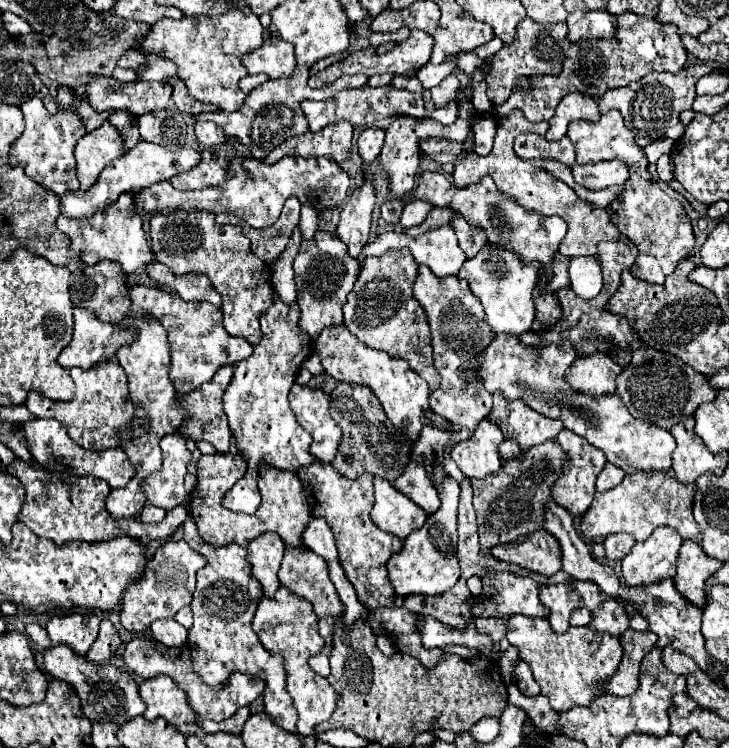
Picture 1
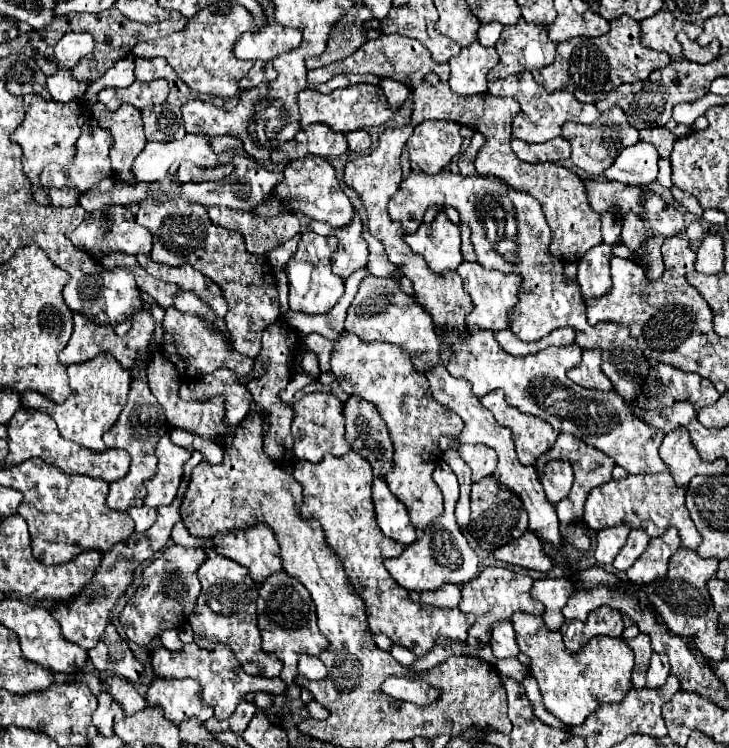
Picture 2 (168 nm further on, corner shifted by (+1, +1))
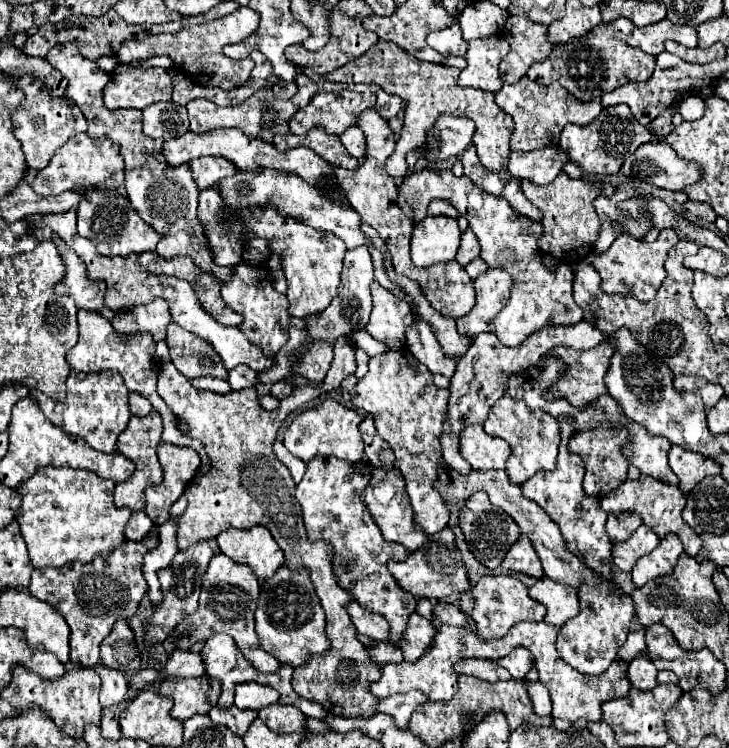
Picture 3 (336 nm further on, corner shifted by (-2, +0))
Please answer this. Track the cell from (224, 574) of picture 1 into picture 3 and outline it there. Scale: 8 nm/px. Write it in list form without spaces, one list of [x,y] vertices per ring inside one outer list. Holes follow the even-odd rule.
[[[226,554],[214,556],[208,564],[204,578],[202,578],[200,606],[192,616],[182,620],[174,628],[174,634],[168,638],[170,644],[164,644],[166,652],[172,652],[174,648],[188,648],[190,644],[196,644],[196,642],[206,642],[212,634],[222,632],[222,634],[230,634],[234,638],[234,642],[240,648],[240,652],[244,654],[244,658],[260,674],[276,674],[282,668],[282,664],[258,646],[260,640],[258,640],[258,634],[254,630],[254,608],[256,608],[258,592],[260,592],[258,580],[248,566],[234,564],[234,560],[228,558]]]

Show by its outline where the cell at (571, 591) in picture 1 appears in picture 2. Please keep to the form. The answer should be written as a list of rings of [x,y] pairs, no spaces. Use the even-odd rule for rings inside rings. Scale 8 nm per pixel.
[[[541,577],[531,587],[531,597],[541,601],[545,605],[543,621],[551,631],[559,631],[563,625],[563,605],[575,591],[573,583],[567,577],[555,579],[555,577]]]

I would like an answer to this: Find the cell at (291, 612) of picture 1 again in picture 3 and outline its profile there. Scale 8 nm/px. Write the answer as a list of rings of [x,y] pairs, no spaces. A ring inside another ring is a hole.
[[[282,566],[272,578],[260,584],[258,608],[256,608],[256,632],[260,638],[260,646],[278,658],[282,664],[292,668],[302,666],[310,656],[322,654],[330,648],[324,626],[324,610],[320,600],[310,584],[308,572],[294,572]]]

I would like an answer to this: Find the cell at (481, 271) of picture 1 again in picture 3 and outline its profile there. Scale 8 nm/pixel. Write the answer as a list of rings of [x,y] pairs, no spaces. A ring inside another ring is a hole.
[[[486,270],[474,280],[476,290],[476,304],[470,310],[470,314],[456,320],[458,332],[466,334],[470,338],[478,336],[480,332],[492,332],[494,318],[506,304],[506,298],[510,298],[510,286],[512,286],[510,274],[504,270]]]

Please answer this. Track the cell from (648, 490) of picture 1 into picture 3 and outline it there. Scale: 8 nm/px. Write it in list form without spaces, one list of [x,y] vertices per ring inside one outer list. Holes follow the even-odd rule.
[[[642,476],[638,480],[626,480],[622,482],[616,490],[612,490],[610,494],[606,494],[604,498],[600,498],[600,506],[602,510],[606,510],[608,514],[622,514],[622,512],[636,512],[642,522],[646,526],[650,526],[658,538],[664,538],[666,534],[674,532],[678,534],[678,538],[682,540],[684,544],[684,550],[686,554],[690,556],[696,556],[700,546],[702,546],[702,540],[698,538],[698,534],[694,530],[690,530],[690,526],[686,526],[686,522],[682,520],[682,510],[684,510],[684,504],[686,504],[686,496],[678,490],[678,486],[670,486],[670,484],[664,484],[664,482],[658,482],[650,476]]]

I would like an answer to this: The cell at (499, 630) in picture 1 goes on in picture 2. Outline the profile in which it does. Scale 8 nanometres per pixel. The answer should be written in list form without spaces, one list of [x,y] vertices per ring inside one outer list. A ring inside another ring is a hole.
[[[503,621],[501,625],[495,625],[491,635],[491,647],[495,659],[509,659],[519,655],[519,647],[515,641],[515,631],[511,621]]]

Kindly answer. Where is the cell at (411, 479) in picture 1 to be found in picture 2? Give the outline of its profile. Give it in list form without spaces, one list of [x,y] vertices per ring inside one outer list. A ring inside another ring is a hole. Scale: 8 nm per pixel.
[[[343,333],[333,345],[331,371],[335,373],[341,389],[347,395],[357,395],[373,403],[381,419],[387,423],[395,447],[395,459],[393,469],[385,475],[385,481],[397,499],[407,507],[413,527],[423,531],[443,513],[443,495],[431,477],[441,461],[441,457],[437,457],[439,437],[459,435],[463,421],[459,421],[457,413],[451,413],[445,405],[439,405],[431,397],[427,377],[413,367],[407,351],[387,343],[365,343],[351,333]]]

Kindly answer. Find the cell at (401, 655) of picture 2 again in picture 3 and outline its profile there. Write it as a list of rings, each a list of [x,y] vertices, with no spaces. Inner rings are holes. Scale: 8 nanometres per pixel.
[[[378,642],[370,648],[370,656],[376,664],[388,664],[388,662],[402,662],[402,650],[398,650],[396,644],[390,642]]]

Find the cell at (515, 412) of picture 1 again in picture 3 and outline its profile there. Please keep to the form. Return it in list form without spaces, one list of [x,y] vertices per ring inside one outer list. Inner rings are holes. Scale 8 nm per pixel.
[[[500,398],[484,422],[484,430],[490,436],[498,436],[510,444],[510,458],[506,460],[506,472],[510,476],[510,482],[522,484],[530,476],[534,476],[538,470],[554,470],[558,446],[560,446],[560,434],[558,434],[558,420],[554,420],[544,410],[530,410],[524,402],[514,402],[512,398]]]

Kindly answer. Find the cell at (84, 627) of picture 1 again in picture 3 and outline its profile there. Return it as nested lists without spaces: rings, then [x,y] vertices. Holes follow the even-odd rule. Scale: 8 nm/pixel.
[[[128,540],[108,558],[94,558],[94,562],[80,564],[72,562],[58,570],[34,570],[30,592],[54,606],[58,614],[64,616],[72,634],[70,634],[70,662],[82,666],[96,666],[100,660],[100,642],[110,634],[116,620],[134,616],[148,584],[142,576],[142,558],[148,552],[144,540]]]

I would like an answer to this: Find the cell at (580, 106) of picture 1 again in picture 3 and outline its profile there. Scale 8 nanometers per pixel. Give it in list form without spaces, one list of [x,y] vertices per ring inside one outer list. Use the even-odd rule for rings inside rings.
[[[528,76],[520,78],[516,84],[504,84],[502,90],[496,94],[498,106],[514,118],[514,134],[510,148],[512,150],[536,150],[544,146],[558,146],[558,136],[566,124],[590,124],[600,112],[600,100],[580,102],[574,98],[566,88],[558,84],[540,86],[532,82]]]

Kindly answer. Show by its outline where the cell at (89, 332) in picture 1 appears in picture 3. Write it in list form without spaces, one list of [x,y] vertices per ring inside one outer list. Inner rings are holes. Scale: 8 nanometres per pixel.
[[[78,310],[78,326],[80,326],[80,336],[78,336],[78,344],[68,352],[68,364],[74,370],[80,372],[102,372],[102,370],[116,370],[122,378],[124,384],[130,392],[136,392],[140,396],[144,396],[146,400],[150,400],[150,404],[160,412],[160,416],[164,418],[164,434],[162,440],[178,444],[178,446],[188,446],[192,450],[198,452],[198,456],[202,458],[202,466],[208,466],[208,458],[202,450],[202,446],[190,438],[186,432],[180,430],[176,416],[172,414],[172,410],[166,406],[166,402],[156,394],[156,376],[160,370],[160,358],[154,352],[154,338],[150,338],[150,334],[146,332],[136,332],[136,334],[118,334],[112,324],[100,314],[100,312],[90,312],[90,310]]]

